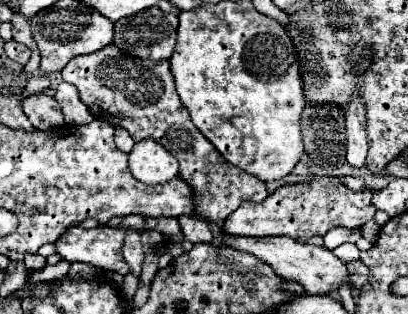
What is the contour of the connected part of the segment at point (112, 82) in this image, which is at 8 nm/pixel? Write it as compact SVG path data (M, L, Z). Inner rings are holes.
M108 45L96 53L74 57L62 69L62 79L80 91L82 101L96 119L110 121L114 127L124 127L134 141L154 139L168 149L180 161L182 179L186 179L196 193L198 215L222 225L222 221L226 221L226 217L234 213L242 201L260 203L268 197L264 181L248 177L246 171L230 165L196 129L188 109L180 103L170 63L166 59L142 61L118 51L114 45Z

